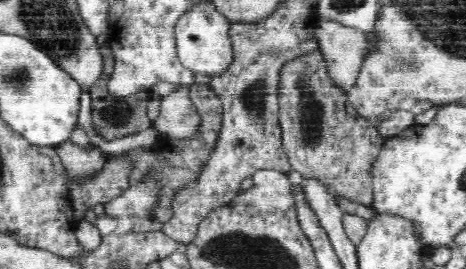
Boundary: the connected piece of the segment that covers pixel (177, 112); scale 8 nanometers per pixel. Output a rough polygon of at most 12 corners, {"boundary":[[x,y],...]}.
{"boundary":[[190,88],[160,97],[152,123],[161,135],[185,139],[198,131],[201,118]]}

